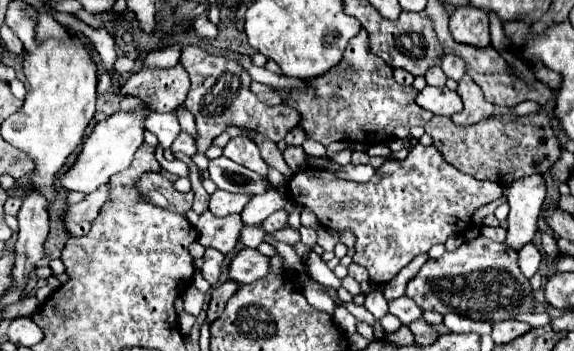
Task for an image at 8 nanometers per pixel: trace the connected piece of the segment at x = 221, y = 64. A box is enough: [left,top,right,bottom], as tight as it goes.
[179,46,301,154]

